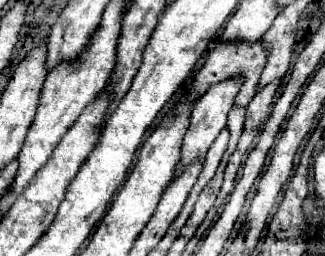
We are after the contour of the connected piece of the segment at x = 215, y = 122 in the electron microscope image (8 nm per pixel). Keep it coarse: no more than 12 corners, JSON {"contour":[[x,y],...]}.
{"contour":[[240,80],[212,86],[192,108],[178,176],[204,160],[226,126]]}

